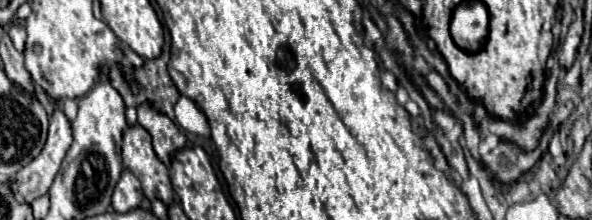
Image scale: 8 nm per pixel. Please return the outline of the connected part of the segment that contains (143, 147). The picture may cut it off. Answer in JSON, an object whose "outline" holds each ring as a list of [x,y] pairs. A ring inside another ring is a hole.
{"outline":[[[128,126],[122,136],[122,162],[142,182],[148,200],[160,198],[162,202],[174,200],[170,174],[166,164],[156,156],[150,134],[140,126]]]}

